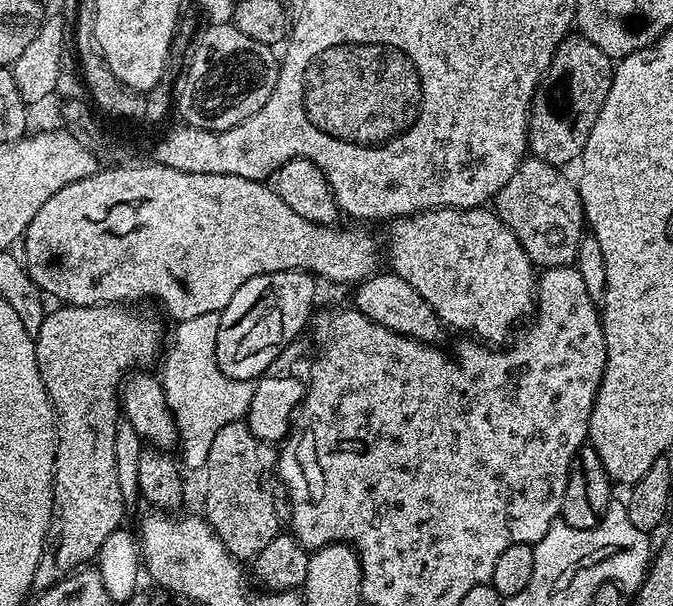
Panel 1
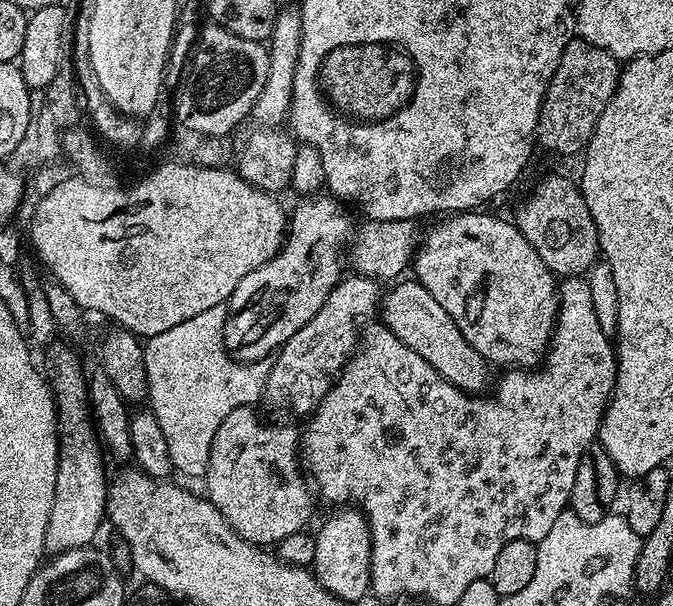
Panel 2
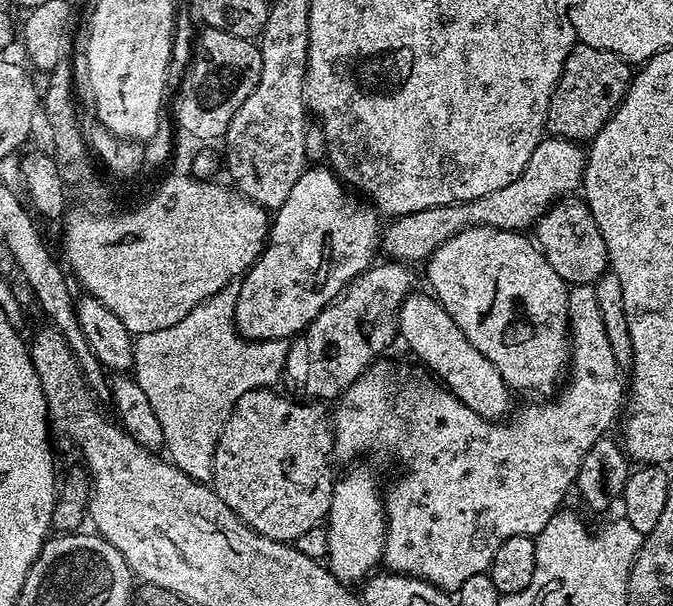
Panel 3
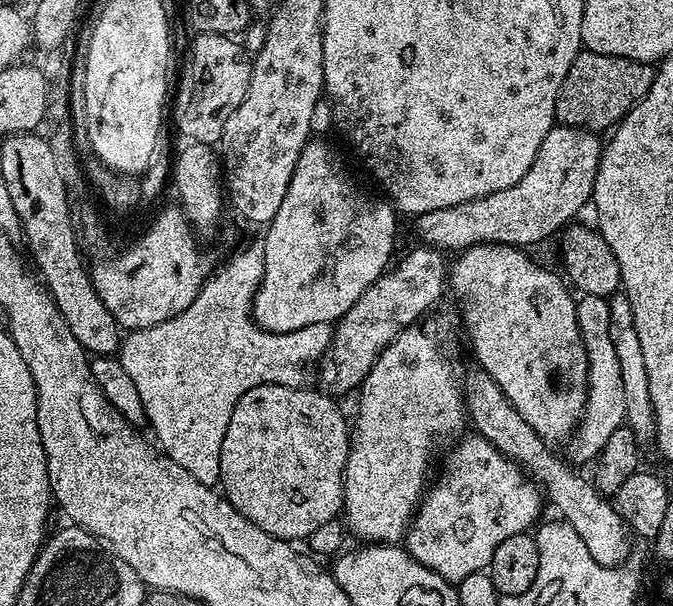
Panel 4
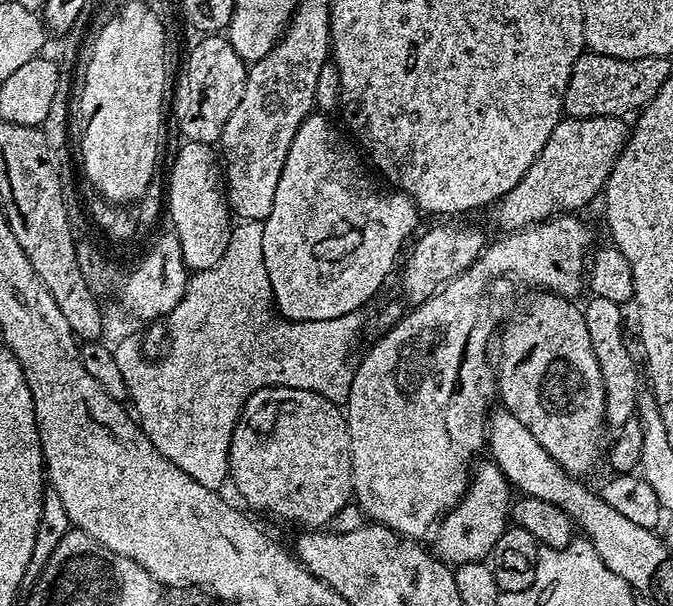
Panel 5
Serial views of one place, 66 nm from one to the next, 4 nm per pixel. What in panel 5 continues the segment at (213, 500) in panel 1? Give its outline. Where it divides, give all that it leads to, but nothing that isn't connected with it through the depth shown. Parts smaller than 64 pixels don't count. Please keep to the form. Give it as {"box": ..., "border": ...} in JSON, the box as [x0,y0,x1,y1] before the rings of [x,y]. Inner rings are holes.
{"box":[228,388,352,530],"border":[[[263,388],[244,403],[244,409],[240,411],[240,420],[234,426],[234,434],[230,438],[230,450],[228,451],[228,475],[230,484],[236,487],[236,492],[253,508],[251,511],[265,512],[276,520],[285,520],[288,524],[301,524],[304,530],[320,530],[331,525],[334,514],[342,510],[352,499],[352,455],[350,454],[350,430],[348,429],[348,417],[345,409],[339,404],[330,402],[310,390],[301,388]]]}

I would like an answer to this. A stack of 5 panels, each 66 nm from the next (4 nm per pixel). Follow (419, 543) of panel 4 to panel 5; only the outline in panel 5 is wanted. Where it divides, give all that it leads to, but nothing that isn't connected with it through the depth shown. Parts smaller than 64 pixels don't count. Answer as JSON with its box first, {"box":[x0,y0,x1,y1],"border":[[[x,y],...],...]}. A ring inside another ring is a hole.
{"box":[434,464,514,566],"border":[[[479,464],[475,465],[471,473],[464,497],[456,503],[455,508],[444,513],[434,532],[434,555],[437,560],[442,560],[449,566],[474,564],[491,557],[494,542],[502,538],[505,528],[510,524],[510,509],[514,503],[512,485],[500,473],[497,464]]]}

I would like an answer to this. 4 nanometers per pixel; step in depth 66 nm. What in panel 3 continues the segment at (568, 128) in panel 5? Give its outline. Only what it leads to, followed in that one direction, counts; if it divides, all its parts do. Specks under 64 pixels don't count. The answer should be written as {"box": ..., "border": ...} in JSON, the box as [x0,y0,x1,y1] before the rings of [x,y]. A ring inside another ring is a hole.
{"box":[382,135,586,266],"border":[[[549,135],[541,140],[538,146],[534,146],[534,154],[530,154],[530,162],[510,186],[502,186],[502,190],[494,190],[494,194],[486,194],[482,198],[467,200],[461,204],[447,204],[446,206],[434,206],[430,210],[418,210],[414,214],[397,216],[391,221],[392,224],[383,229],[382,232],[382,252],[389,261],[403,262],[409,266],[416,266],[416,263],[427,261],[428,257],[442,246],[454,234],[458,234],[467,228],[477,228],[478,226],[490,226],[498,230],[510,230],[511,232],[527,233],[542,217],[548,213],[548,209],[556,203],[573,195],[572,192],[581,187],[584,183],[584,165],[586,163],[586,152],[575,140],[563,140],[560,136]]]}

